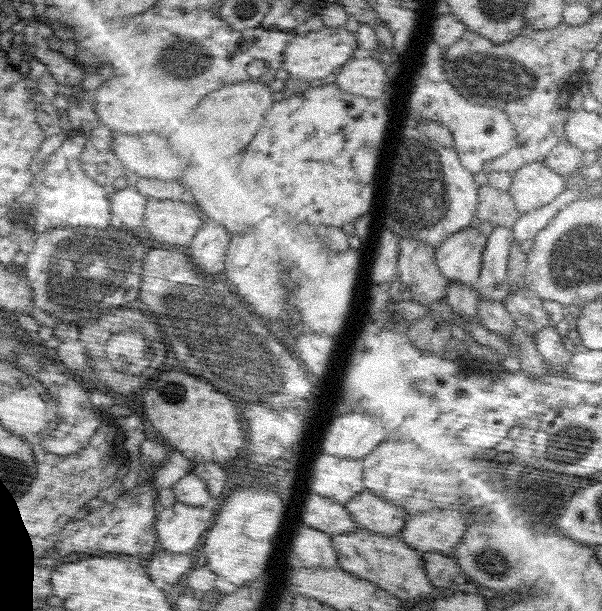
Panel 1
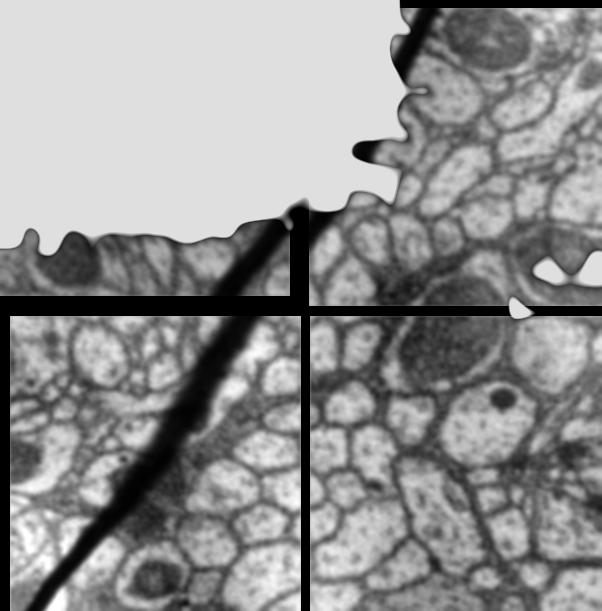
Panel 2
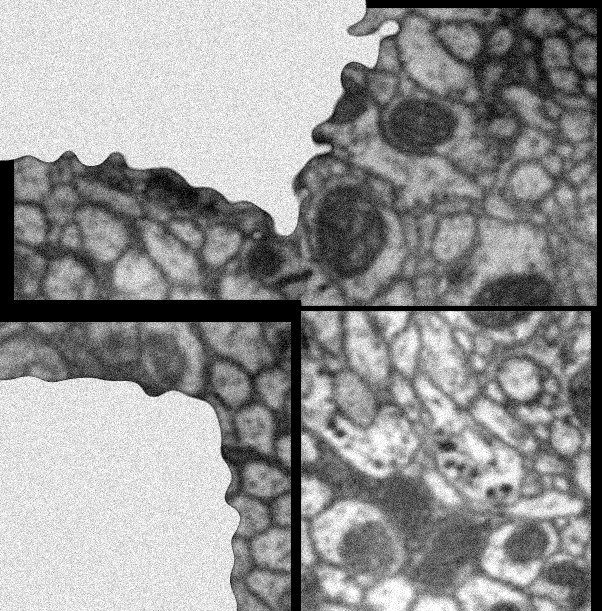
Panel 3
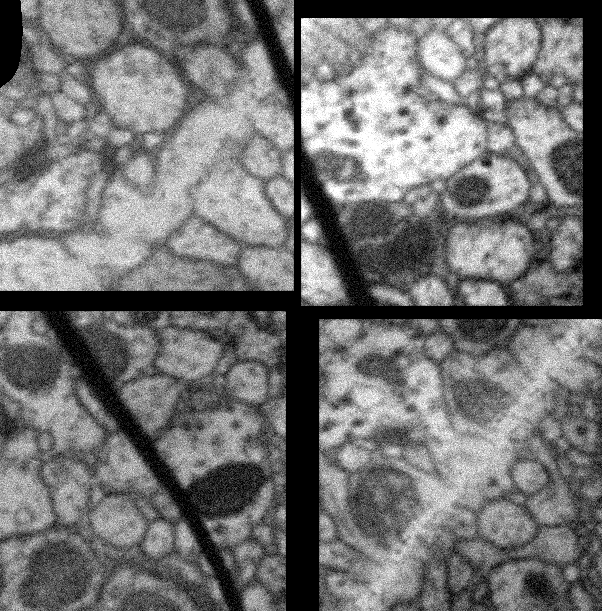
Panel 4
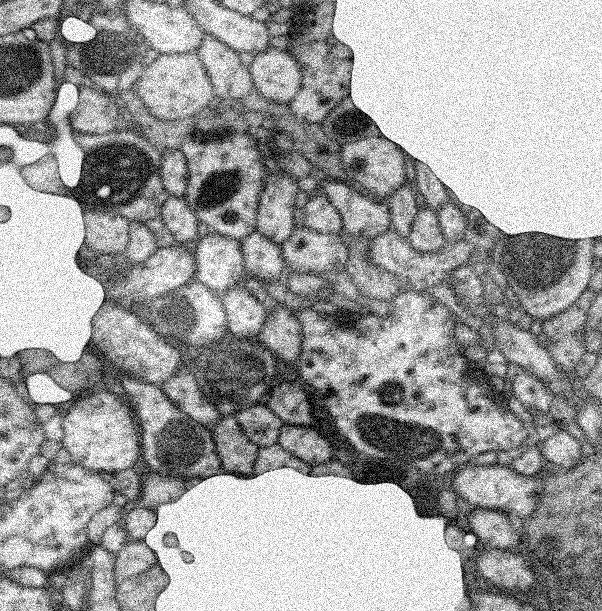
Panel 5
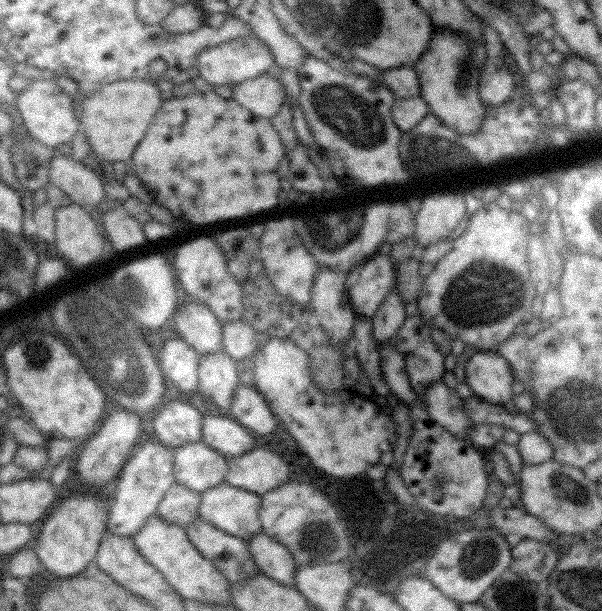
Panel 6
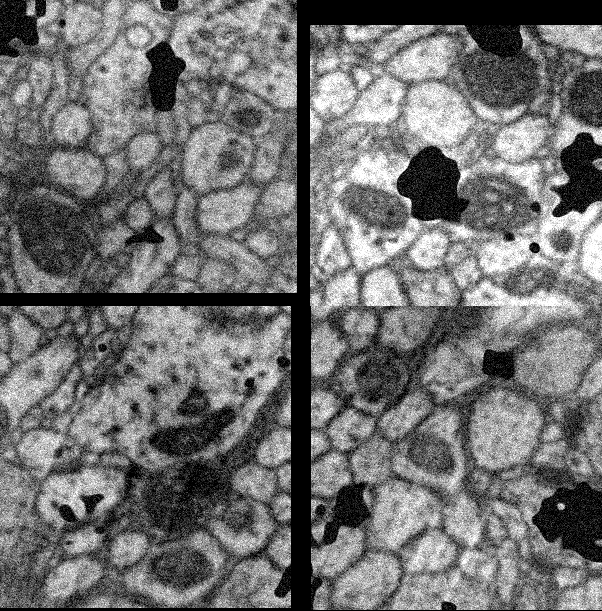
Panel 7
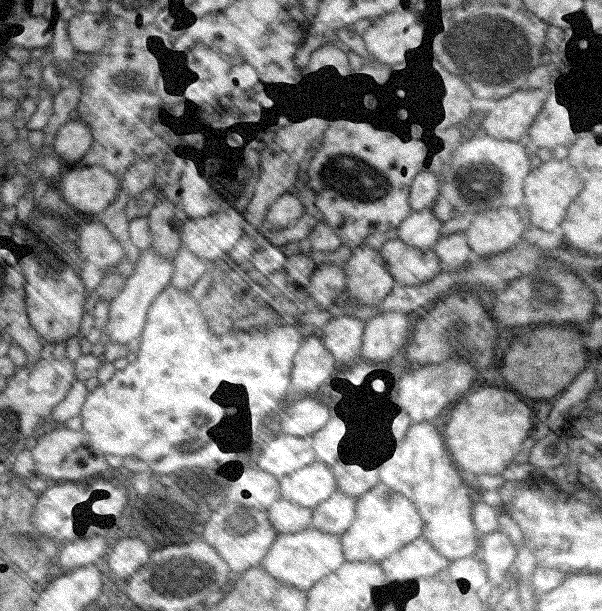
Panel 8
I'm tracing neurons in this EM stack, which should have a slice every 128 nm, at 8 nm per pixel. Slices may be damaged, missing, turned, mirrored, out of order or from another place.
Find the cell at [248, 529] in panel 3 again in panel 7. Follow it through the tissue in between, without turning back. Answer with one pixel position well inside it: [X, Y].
[350, 428]

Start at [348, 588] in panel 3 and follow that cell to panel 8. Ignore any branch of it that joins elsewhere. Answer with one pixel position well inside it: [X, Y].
[285, 516]

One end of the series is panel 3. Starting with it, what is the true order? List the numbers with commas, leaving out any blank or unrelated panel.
3, 6, 1, 2, 4, 8, 7, 5

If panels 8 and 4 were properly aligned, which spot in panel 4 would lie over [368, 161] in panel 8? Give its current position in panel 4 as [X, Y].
[208, 472]

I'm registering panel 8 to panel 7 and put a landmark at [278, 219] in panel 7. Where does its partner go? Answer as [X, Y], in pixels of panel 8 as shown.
[283, 232]

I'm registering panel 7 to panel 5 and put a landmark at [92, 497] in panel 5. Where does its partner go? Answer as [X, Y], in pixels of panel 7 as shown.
[519, 495]

